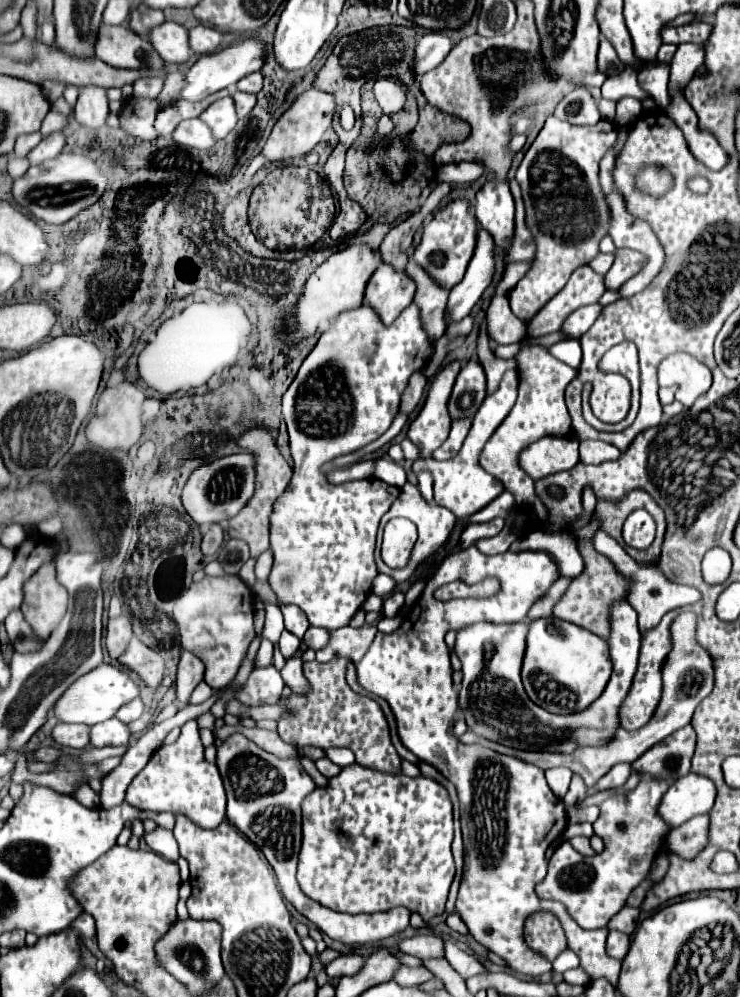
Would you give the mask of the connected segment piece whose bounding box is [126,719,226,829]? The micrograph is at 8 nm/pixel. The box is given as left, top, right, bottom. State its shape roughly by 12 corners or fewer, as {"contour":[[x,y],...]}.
{"contour":[[196,719],[130,783],[138,809],[182,811],[204,829],[226,819],[218,767]]}

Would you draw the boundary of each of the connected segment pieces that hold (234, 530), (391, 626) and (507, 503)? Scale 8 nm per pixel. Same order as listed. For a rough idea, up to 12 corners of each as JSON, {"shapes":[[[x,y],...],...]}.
{"shapes":[[[266,429],[238,441],[256,457],[256,491],[230,535],[256,559],[268,551],[270,511],[292,469]],[[382,617],[378,621],[378,631],[394,633],[402,619]],[[504,491],[484,509],[468,517],[468,523],[506,517],[514,497]]]}

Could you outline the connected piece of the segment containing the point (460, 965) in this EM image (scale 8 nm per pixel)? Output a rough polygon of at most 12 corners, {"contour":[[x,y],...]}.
{"contour":[[444,939],[444,957],[464,979],[486,971],[474,955]]}

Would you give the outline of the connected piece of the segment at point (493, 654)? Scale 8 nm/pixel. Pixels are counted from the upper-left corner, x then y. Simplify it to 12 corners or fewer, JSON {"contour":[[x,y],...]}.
{"contour":[[610,605],[613,671],[584,711],[552,715],[520,681],[528,623],[458,631],[460,709],[490,741],[604,747],[638,663],[634,607]]}

